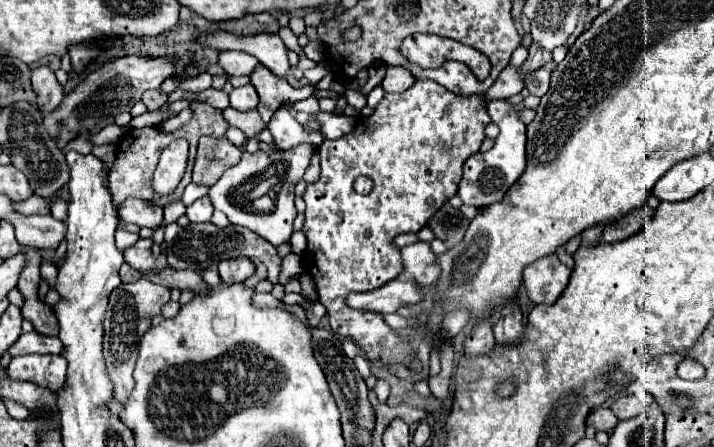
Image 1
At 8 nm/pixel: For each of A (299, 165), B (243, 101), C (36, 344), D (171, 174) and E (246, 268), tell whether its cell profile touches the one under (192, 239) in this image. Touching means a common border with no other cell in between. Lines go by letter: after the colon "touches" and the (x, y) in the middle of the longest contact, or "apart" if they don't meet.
A: touches (256, 233)
B: apart
C: apart
D: apart
E: touches (235, 257)

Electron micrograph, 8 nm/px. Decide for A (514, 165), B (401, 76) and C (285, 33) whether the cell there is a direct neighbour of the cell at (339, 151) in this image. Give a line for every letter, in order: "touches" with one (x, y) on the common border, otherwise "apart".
A: touches (462, 170)
B: touches (402, 90)
C: apart

